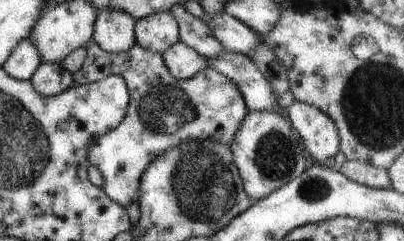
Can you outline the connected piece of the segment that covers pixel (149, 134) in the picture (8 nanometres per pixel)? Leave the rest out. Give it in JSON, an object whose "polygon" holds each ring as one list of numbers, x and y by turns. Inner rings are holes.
{"polygon":[[90,40,86,45,86,55,78,71,72,73,72,83,87,84,104,79,110,74,120,75,125,81,129,95,126,113,120,125,116,129,110,129,102,137,96,137,94,145,88,148,88,153,86,153,89,165,94,165,102,174,101,188,114,203,125,207,137,202,138,181,140,181,140,175,144,173,144,169,150,165,152,159,156,159,160,153,168,151,171,147,176,147,180,141,212,139,216,143,226,145,232,141,234,131,240,127,247,109,236,85,224,75,220,75,218,71,205,67,196,75,179,80,170,75,161,53,142,49,136,44,122,53,106,53,96,45,94,40]]}

